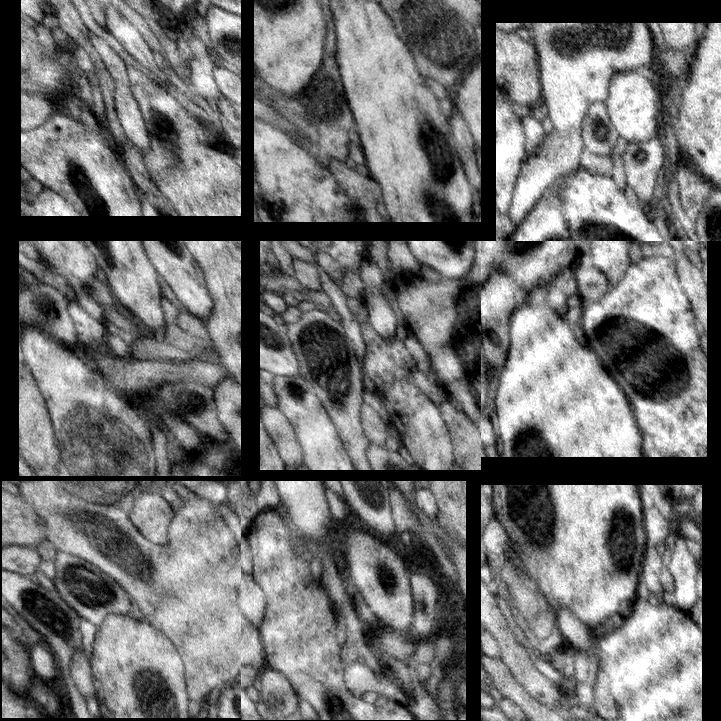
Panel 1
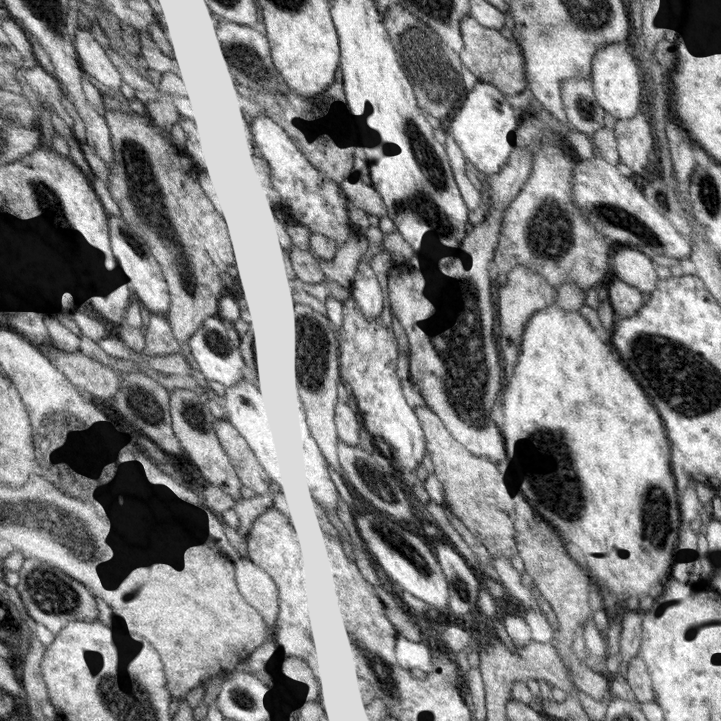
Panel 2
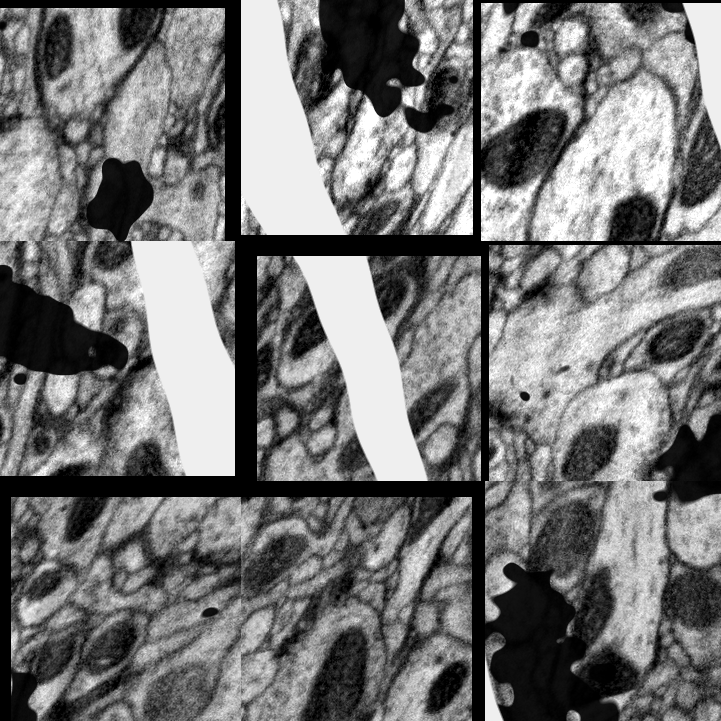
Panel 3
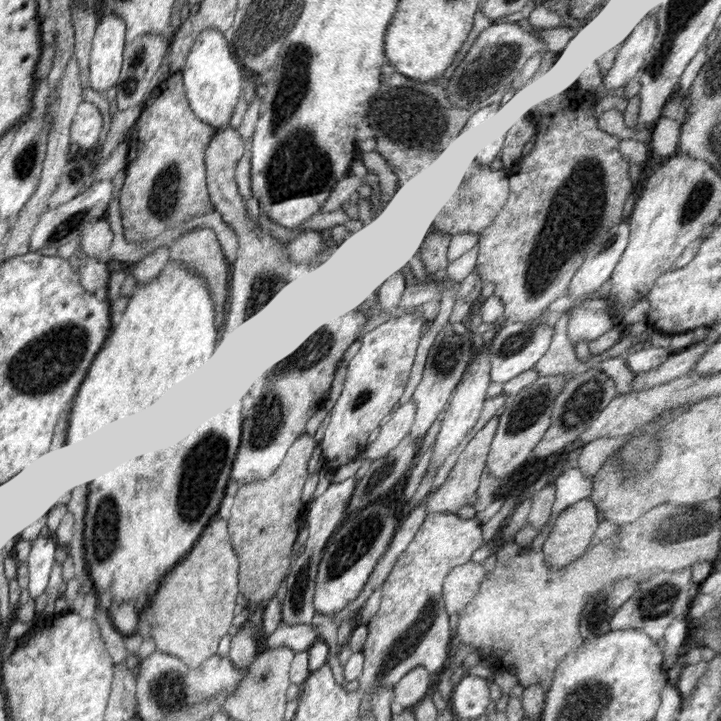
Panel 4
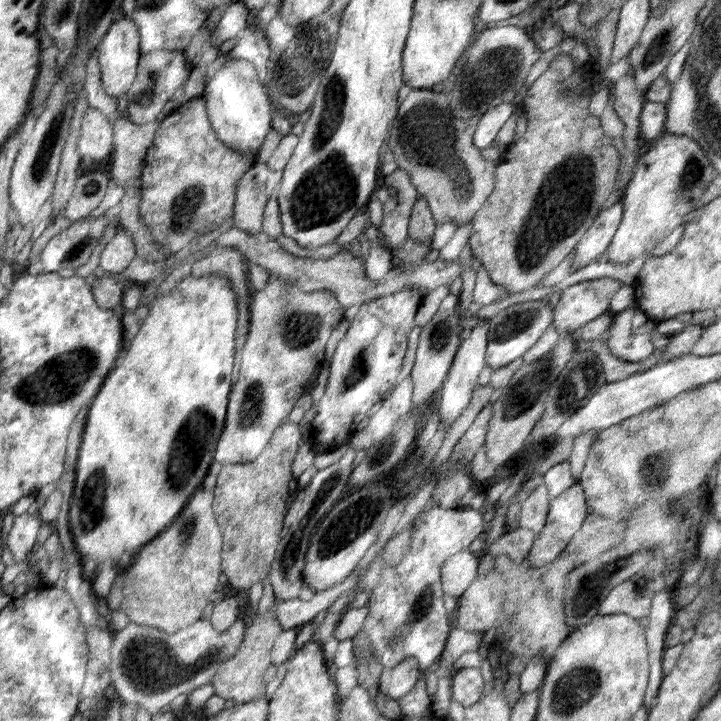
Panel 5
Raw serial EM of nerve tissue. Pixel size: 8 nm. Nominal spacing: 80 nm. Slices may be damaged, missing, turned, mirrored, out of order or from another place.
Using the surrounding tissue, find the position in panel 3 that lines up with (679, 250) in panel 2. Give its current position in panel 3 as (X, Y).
(523, 24)

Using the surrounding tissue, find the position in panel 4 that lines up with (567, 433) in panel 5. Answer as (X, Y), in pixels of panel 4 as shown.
(576, 445)

